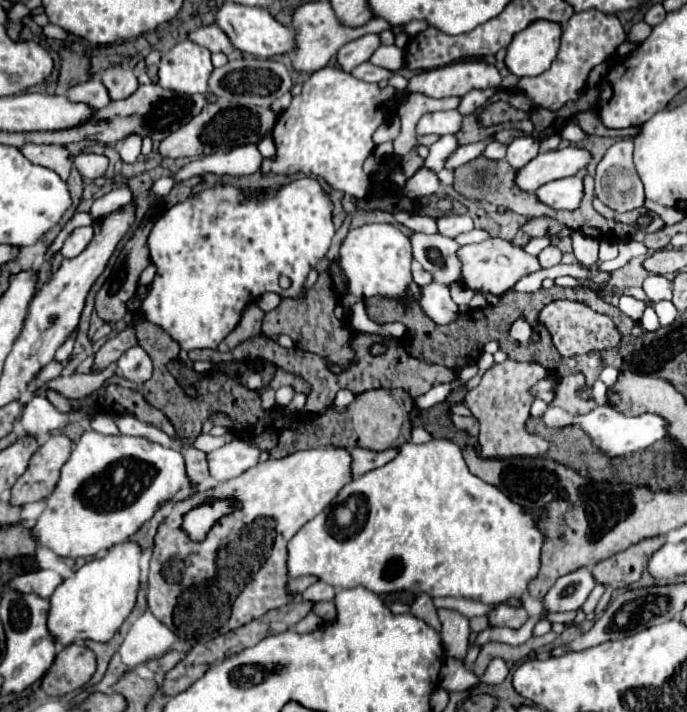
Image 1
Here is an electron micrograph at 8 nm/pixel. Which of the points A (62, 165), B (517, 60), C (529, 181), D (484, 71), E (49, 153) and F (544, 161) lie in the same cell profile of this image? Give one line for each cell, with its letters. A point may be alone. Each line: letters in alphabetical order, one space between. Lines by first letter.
A E
B
C F
D

